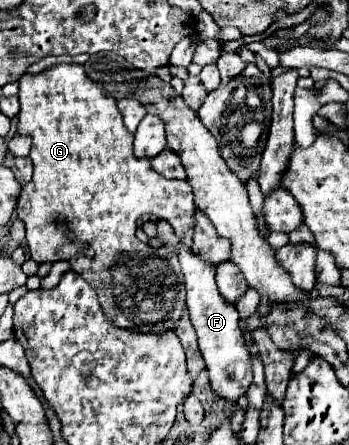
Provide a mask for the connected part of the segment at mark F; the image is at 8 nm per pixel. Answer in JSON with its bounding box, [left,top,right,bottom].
[156,220,252,404]

